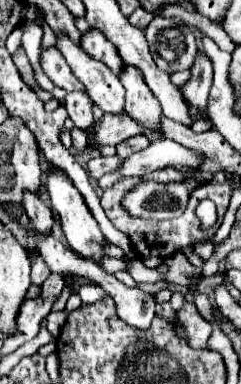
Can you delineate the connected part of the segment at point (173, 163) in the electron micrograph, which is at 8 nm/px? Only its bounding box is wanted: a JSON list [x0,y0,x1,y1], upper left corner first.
[97,139,201,191]

